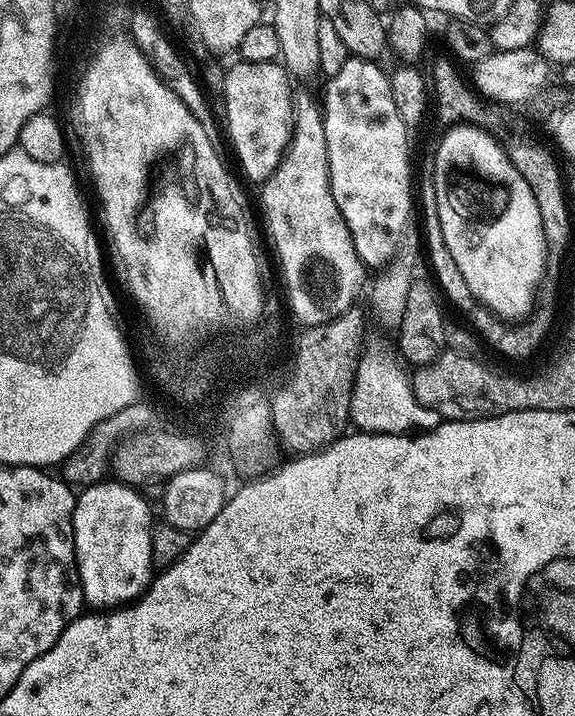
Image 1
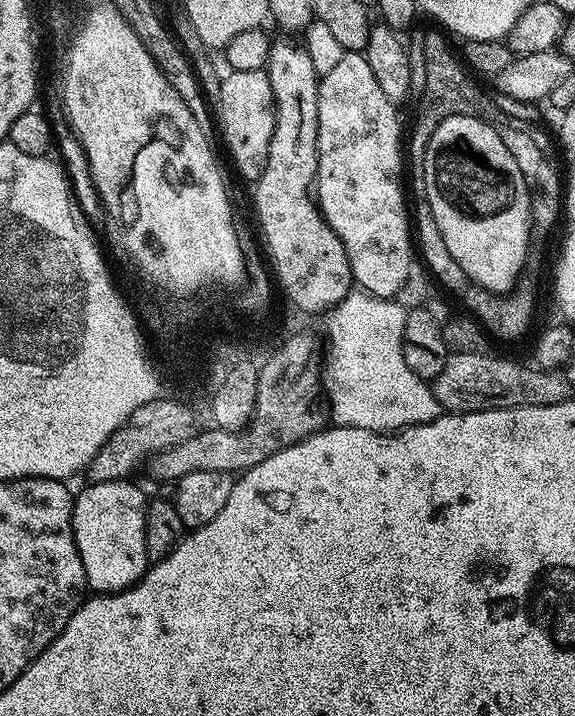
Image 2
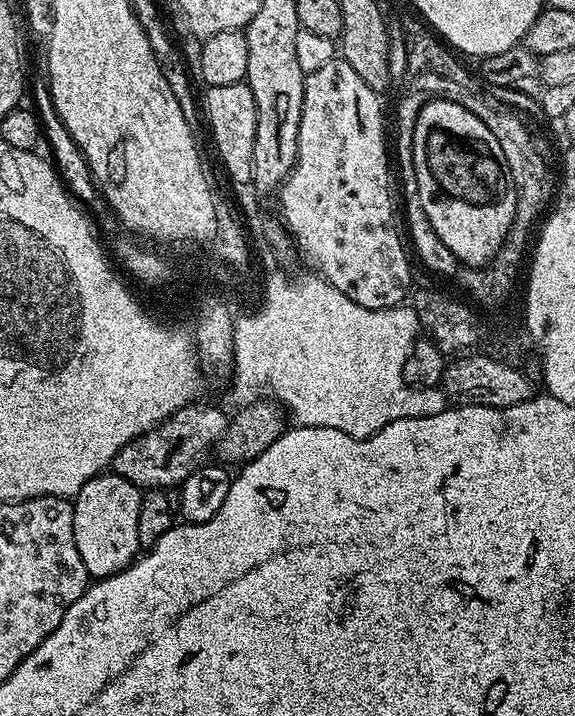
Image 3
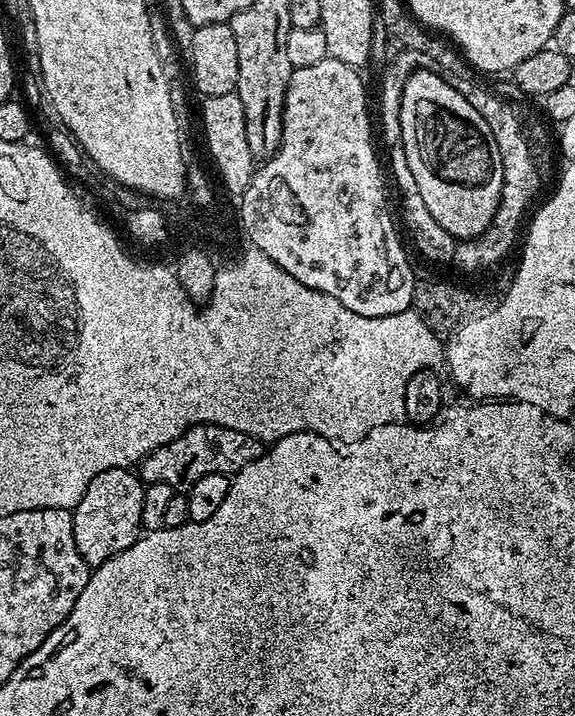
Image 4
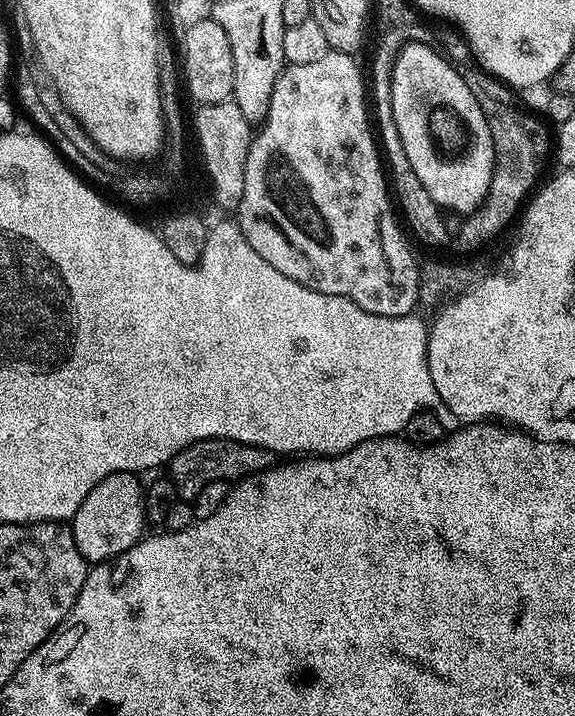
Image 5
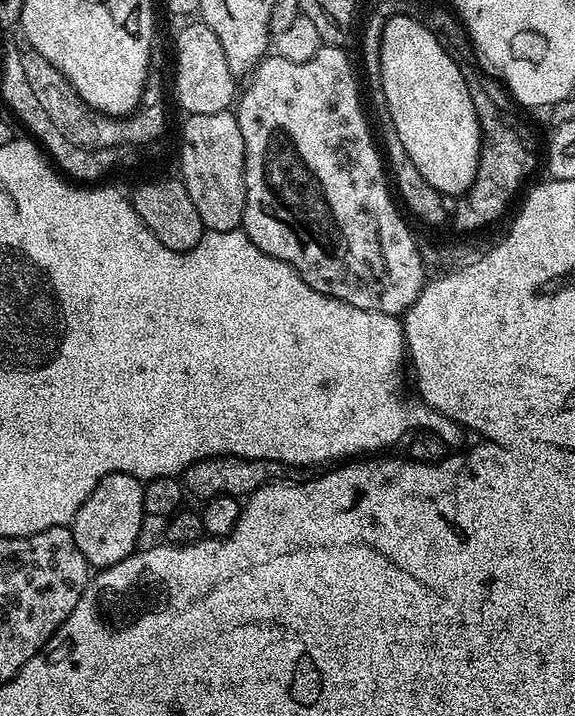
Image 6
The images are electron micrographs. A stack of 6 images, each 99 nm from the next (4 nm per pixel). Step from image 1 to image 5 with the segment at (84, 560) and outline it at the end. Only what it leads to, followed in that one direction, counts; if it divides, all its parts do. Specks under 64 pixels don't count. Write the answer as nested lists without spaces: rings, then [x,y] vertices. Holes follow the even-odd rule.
[[[115,472],[94,490],[90,490],[88,499],[78,506],[73,514],[70,527],[74,534],[74,542],[78,550],[89,562],[111,562],[130,550],[145,535],[146,521],[144,519],[144,489],[140,484],[141,477],[130,472]]]

